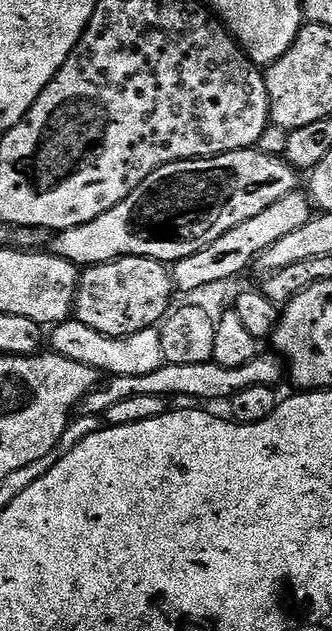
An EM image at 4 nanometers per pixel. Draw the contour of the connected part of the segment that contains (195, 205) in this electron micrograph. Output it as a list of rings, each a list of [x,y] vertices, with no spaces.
[[[243,148],[221,156],[204,156],[201,160],[170,162],[154,170],[146,182],[134,186],[118,206],[106,210],[106,214],[98,214],[94,222],[55,233],[51,237],[50,251],[53,256],[77,266],[105,264],[123,256],[154,258],[171,266],[182,258],[190,258],[190,254],[198,254],[198,250],[210,246],[214,238],[222,238],[226,230],[234,230],[234,226],[246,222],[246,218],[262,214],[262,210],[266,210],[266,206],[274,206],[278,198],[286,198],[286,194],[297,191],[296,176],[297,169],[287,160],[256,148]]]

